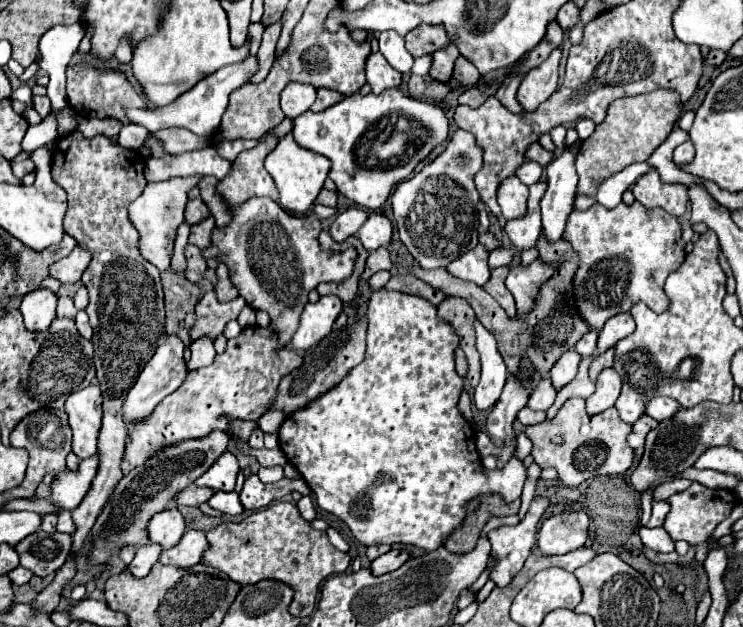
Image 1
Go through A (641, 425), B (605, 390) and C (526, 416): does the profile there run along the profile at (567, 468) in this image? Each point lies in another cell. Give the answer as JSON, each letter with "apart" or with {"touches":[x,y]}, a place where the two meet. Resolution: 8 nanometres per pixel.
{"A":{"touches":[626,439]},"B":{"touches":[595,413]},"C":{"touches":[536,423]}}

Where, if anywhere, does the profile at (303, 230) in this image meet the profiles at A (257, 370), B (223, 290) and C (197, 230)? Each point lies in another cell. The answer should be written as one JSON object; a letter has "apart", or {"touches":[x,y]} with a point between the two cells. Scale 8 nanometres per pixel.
{"A":{"touches":[277,338]},"B":{"touches":[230,278]},"C":{"touches":[210,239]}}

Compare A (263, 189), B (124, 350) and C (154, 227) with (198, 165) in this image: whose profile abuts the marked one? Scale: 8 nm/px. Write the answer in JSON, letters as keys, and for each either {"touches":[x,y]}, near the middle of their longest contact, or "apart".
{"A":{"touches":[227,173]},"B":{"touches":[144,170]},"C":{"touches":[173,177]}}

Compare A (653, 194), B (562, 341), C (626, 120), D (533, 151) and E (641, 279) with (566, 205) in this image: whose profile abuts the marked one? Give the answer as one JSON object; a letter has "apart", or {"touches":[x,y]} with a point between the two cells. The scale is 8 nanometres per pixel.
{"A":"apart","B":{"touches":[550,240]},"C":{"touches":[576,171]},"D":{"touches":[548,163]},"E":{"touches":[566,223]}}

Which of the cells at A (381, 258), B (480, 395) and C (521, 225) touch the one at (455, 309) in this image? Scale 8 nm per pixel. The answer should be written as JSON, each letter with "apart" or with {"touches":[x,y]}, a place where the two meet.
{"A":"apart","B":{"touches":[478,353]},"C":"apart"}

